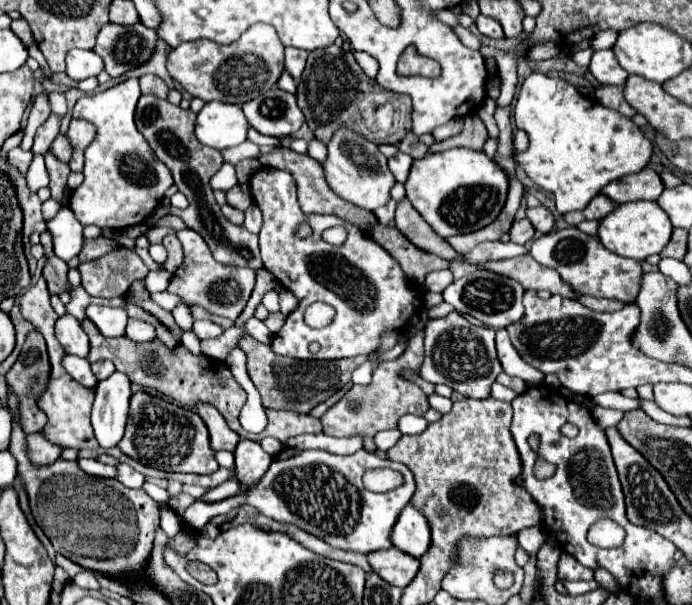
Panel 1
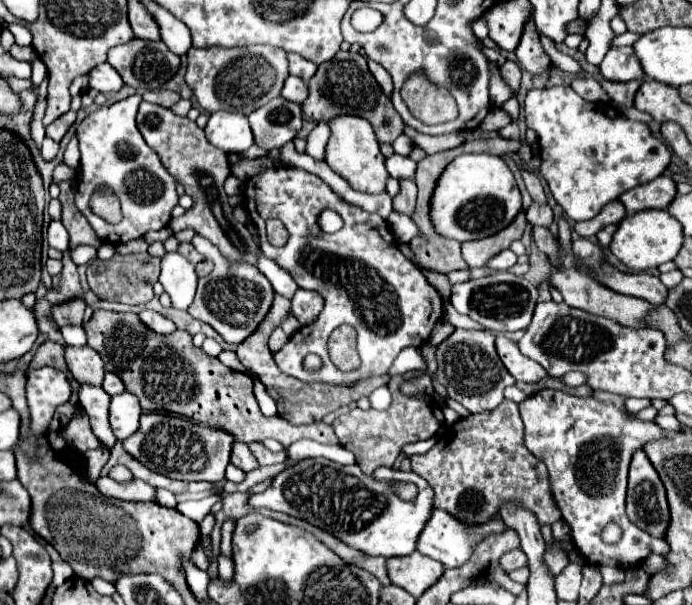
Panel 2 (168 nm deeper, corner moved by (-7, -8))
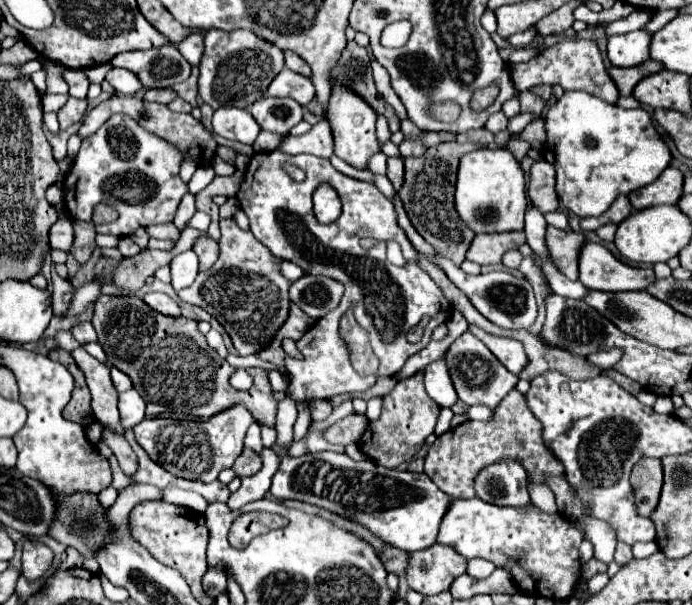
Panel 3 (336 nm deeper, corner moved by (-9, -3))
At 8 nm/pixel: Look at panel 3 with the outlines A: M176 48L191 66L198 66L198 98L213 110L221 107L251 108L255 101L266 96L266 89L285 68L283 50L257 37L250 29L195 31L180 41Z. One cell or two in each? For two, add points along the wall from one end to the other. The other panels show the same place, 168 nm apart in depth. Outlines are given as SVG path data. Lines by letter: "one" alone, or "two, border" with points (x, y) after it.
A: two, border (203, 33), (203, 49), (198, 65)

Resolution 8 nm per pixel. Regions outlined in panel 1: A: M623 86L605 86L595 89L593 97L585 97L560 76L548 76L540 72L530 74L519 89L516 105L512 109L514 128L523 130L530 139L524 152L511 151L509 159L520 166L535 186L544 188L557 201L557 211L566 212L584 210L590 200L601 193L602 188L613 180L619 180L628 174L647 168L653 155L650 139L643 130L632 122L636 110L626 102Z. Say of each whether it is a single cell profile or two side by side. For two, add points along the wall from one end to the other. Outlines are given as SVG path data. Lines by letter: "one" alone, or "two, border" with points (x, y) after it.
A: two, border (594, 96), (602, 105), (630, 119)

